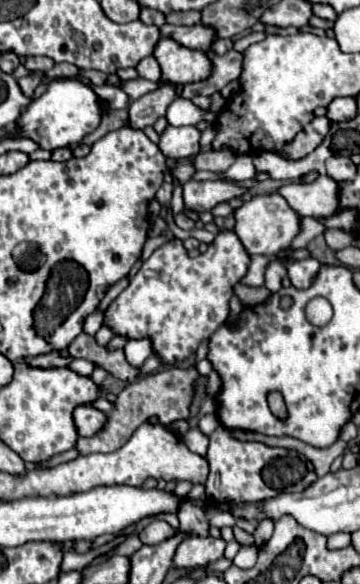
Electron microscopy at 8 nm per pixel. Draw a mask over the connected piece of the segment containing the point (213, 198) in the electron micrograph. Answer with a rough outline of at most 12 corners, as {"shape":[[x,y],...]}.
{"shape":[[224,181],[182,185],[184,209],[200,214],[248,189]]}

